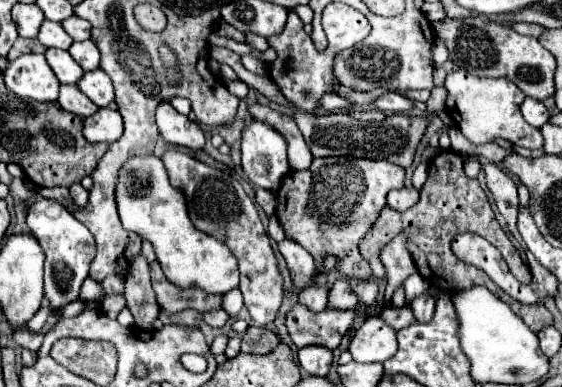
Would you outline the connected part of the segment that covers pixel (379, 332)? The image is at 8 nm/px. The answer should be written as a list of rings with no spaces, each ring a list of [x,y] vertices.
[[[370,318],[352,336],[348,352],[356,362],[386,362],[398,350],[396,330],[382,320]]]

